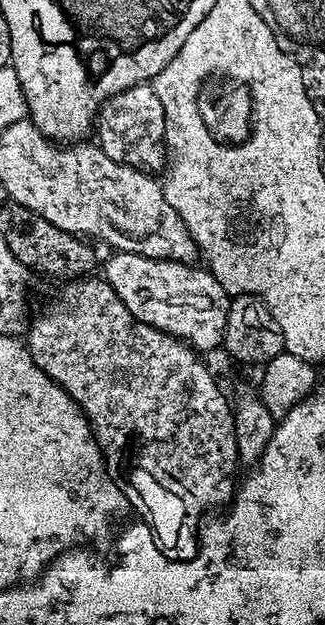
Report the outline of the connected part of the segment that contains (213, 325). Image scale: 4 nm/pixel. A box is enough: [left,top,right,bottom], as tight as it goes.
[101,252,231,352]

